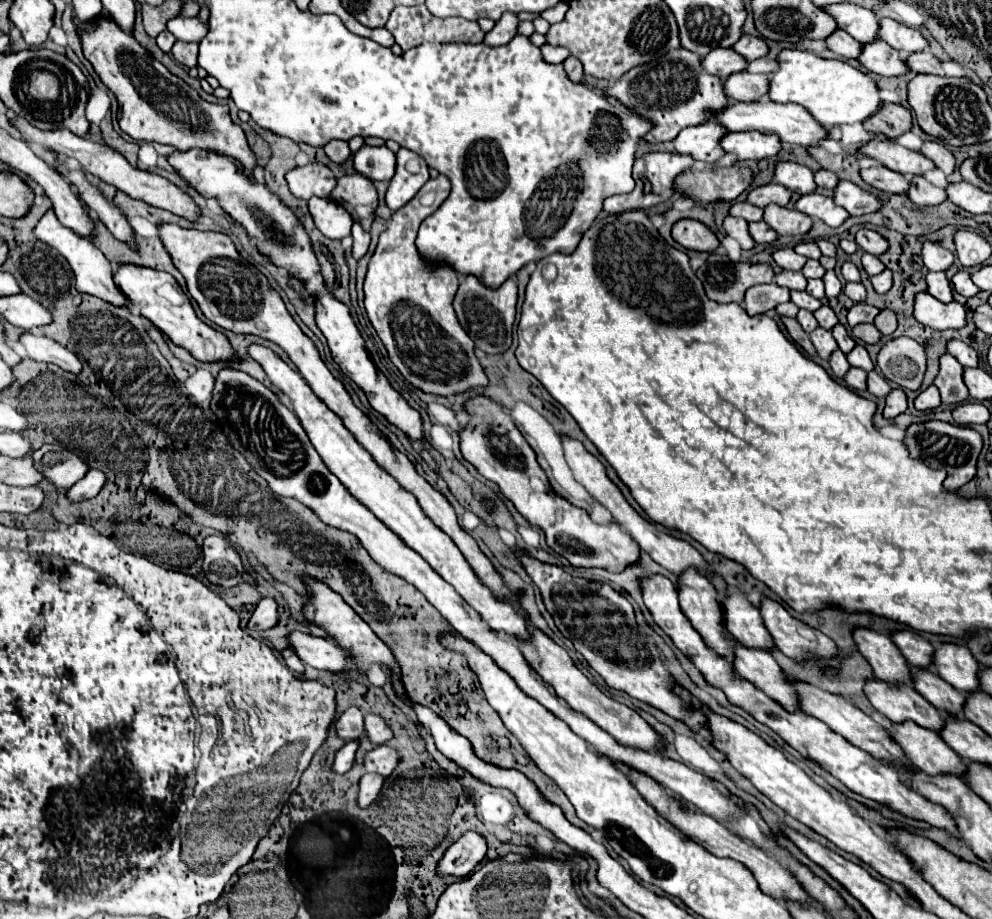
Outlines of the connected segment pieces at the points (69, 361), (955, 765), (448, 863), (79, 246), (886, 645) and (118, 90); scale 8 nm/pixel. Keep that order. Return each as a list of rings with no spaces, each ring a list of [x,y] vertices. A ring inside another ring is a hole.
[[[22,332],[18,338],[20,348],[26,352],[26,356],[30,360],[36,362],[52,362],[56,366],[60,366],[66,372],[78,374],[80,372],[80,360],[76,354],[68,352],[66,348],[62,348],[58,342],[54,342],[52,338],[46,336],[36,336],[32,332]]]
[[[892,724],[890,734],[896,744],[900,744],[902,752],[908,756],[912,764],[916,764],[922,772],[936,776],[936,774],[954,774],[962,776],[966,764],[948,744],[936,736],[936,732],[928,732],[918,724]]]
[[[466,832],[458,842],[454,842],[436,866],[438,876],[464,878],[474,872],[474,868],[486,856],[486,840],[476,832]]]
[[[52,208],[38,220],[36,228],[34,228],[34,236],[52,246],[56,252],[60,252],[60,256],[64,256],[76,276],[76,290],[80,292],[86,292],[86,294],[92,294],[92,296],[98,296],[110,304],[118,304],[118,306],[124,306],[128,300],[126,296],[120,292],[120,288],[114,284],[112,280],[112,268],[108,266],[108,262],[104,262],[104,270],[102,270],[102,258],[104,254],[92,244],[90,238],[84,238],[84,236],[76,236],[76,232],[70,232],[70,228],[62,226],[60,220],[56,220],[56,214],[52,212]]]
[[[858,626],[852,632],[852,638],[856,642],[856,648],[860,654],[868,660],[868,664],[874,670],[874,676],[880,676],[880,680],[898,684],[910,684],[910,666],[906,658],[900,654],[896,644],[886,634],[878,634],[870,628]]]
[[[98,18],[96,22],[78,28],[84,48],[84,58],[94,66],[100,80],[118,100],[118,124],[122,132],[134,140],[148,140],[170,144],[176,150],[202,148],[216,154],[226,154],[238,160],[246,176],[254,178],[256,156],[252,156],[244,130],[230,118],[228,106],[206,102],[184,80],[168,72],[156,62],[148,50],[144,50],[132,34],[122,32],[110,18]]]

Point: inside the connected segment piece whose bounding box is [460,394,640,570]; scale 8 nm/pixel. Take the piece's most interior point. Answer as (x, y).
(491, 442)

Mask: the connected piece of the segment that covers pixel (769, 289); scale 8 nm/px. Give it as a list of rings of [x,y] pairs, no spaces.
[[[774,282],[762,284],[762,286],[752,286],[746,292],[746,312],[750,316],[764,314],[770,308],[776,308],[778,304],[788,302],[788,300],[790,300],[790,290],[782,288],[782,286],[774,284]]]

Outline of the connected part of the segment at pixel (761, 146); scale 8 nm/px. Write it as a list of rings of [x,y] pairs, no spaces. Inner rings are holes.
[[[732,132],[720,140],[720,146],[738,160],[762,160],[778,154],[780,140],[762,132]]]

